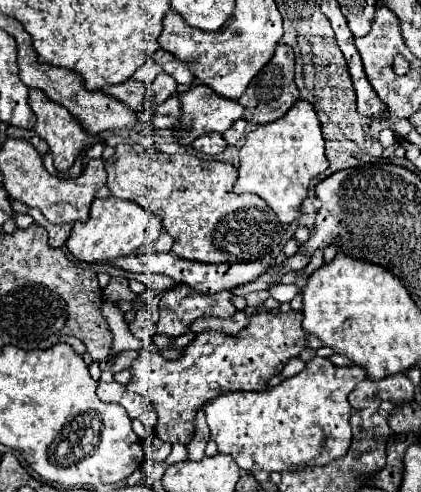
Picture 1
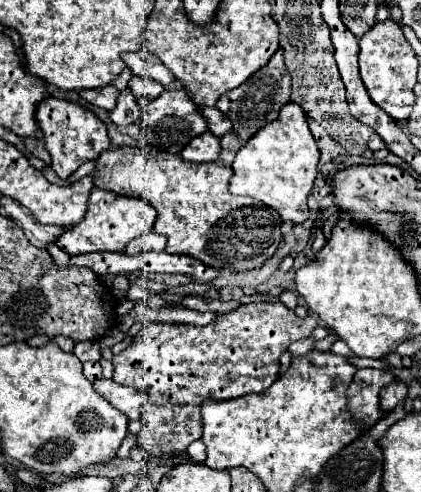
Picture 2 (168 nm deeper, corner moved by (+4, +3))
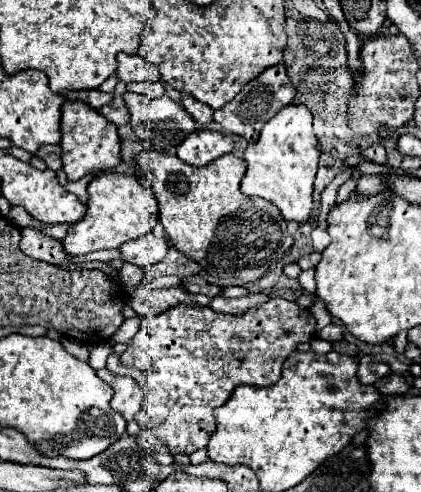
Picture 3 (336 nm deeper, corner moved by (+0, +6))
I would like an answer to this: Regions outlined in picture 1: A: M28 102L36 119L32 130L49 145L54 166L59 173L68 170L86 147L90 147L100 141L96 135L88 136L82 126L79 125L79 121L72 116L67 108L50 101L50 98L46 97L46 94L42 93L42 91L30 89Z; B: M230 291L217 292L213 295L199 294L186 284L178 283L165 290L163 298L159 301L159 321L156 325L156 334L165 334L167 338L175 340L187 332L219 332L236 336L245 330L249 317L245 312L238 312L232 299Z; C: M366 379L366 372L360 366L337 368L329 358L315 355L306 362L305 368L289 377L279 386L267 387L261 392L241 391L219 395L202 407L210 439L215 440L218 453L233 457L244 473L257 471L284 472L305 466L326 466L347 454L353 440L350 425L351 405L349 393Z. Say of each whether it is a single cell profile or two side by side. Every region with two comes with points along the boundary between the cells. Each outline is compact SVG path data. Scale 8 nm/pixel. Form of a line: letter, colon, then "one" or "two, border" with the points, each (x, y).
A: one
B: two, border (237, 312), (235, 311), (228, 317), (199, 317), (189, 327), (190, 330)
C: one

